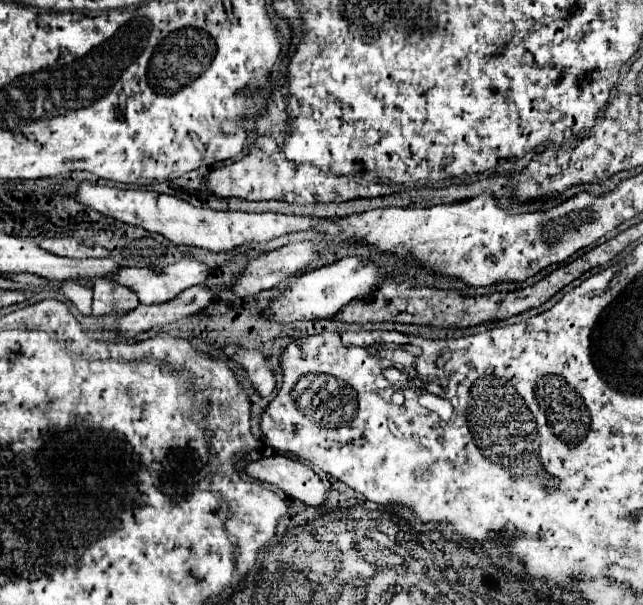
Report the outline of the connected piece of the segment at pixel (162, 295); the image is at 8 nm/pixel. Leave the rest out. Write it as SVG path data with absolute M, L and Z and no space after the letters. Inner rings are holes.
M184 256L180 262L174 262L166 268L158 268L158 270L154 270L154 268L122 268L114 274L114 278L120 284L132 288L138 294L140 304L164 304L168 300L174 300L186 288L204 284L208 280L208 276L210 276L210 268L194 258L188 258L188 256Z

